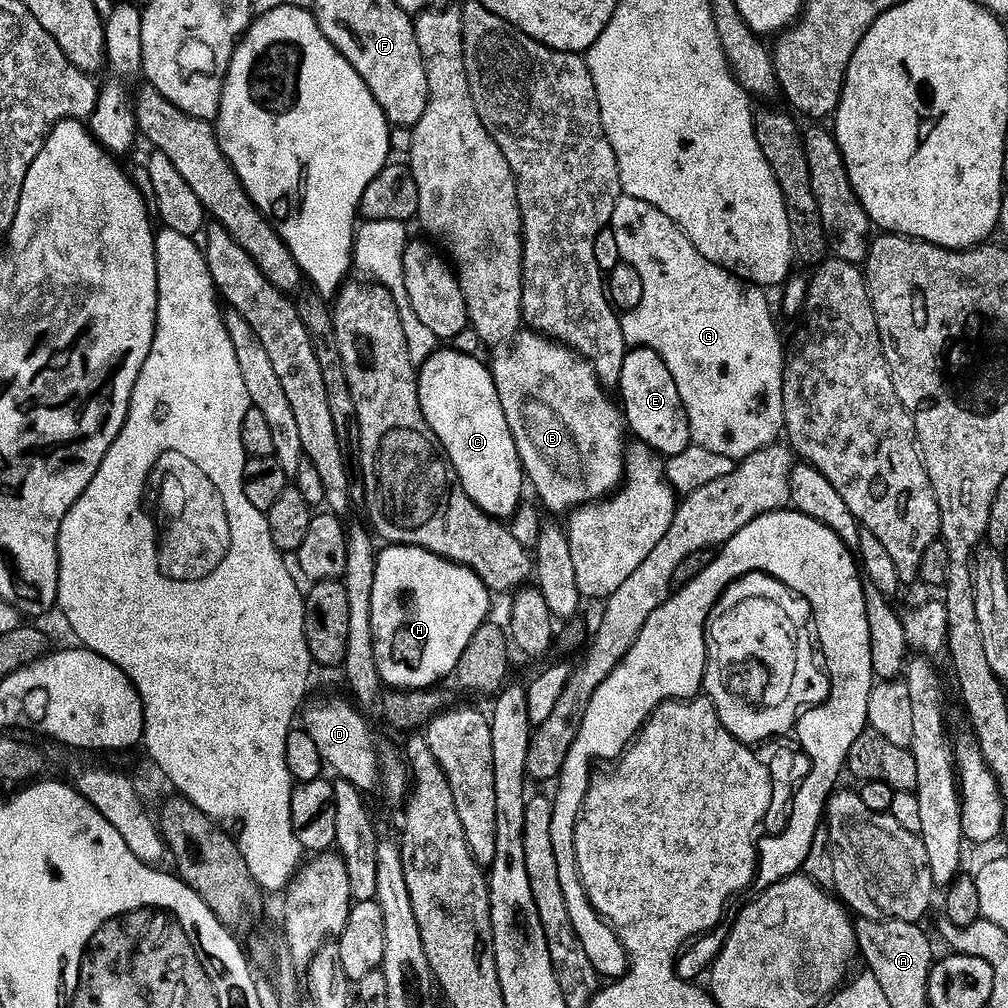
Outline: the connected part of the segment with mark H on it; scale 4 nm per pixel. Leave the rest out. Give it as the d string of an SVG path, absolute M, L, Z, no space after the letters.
M387 545L377 553L374 591L371 599L371 629L376 668L391 689L431 689L455 673L458 661L474 634L489 621L492 593L476 572L462 564L442 559L421 547Z

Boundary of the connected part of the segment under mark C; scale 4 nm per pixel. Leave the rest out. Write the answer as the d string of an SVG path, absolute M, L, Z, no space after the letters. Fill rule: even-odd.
M444 346L419 365L418 379L422 414L426 422L430 422L430 430L434 430L438 442L444 448L455 479L462 482L466 494L470 494L472 501L488 516L513 517L522 504L520 495L524 488L526 492L526 473L524 463L520 461L518 446L514 442L514 434L510 430L510 422L506 422L506 414L502 410L489 365L464 352L455 352L452 346Z

